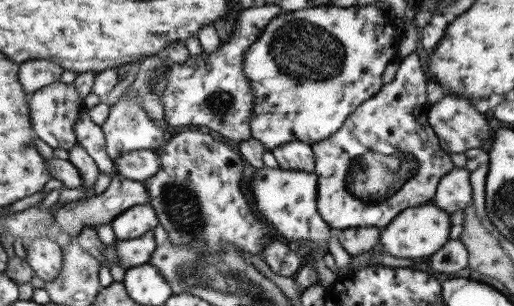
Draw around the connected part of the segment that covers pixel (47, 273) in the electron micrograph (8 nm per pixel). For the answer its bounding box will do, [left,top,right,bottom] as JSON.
[25,236,62,282]

